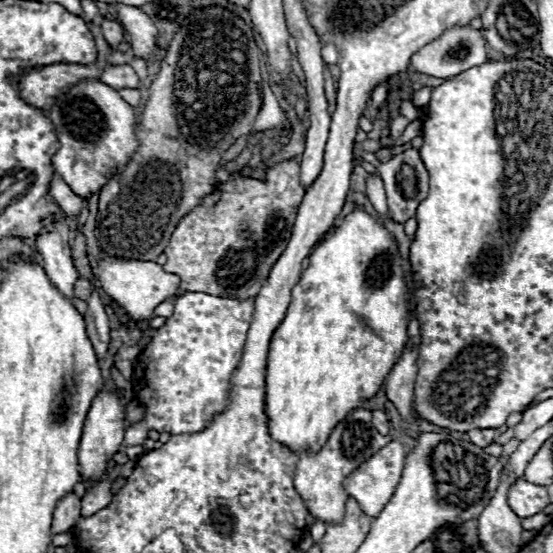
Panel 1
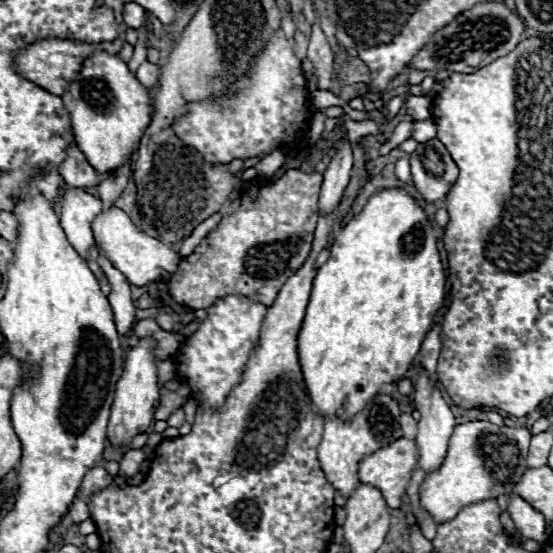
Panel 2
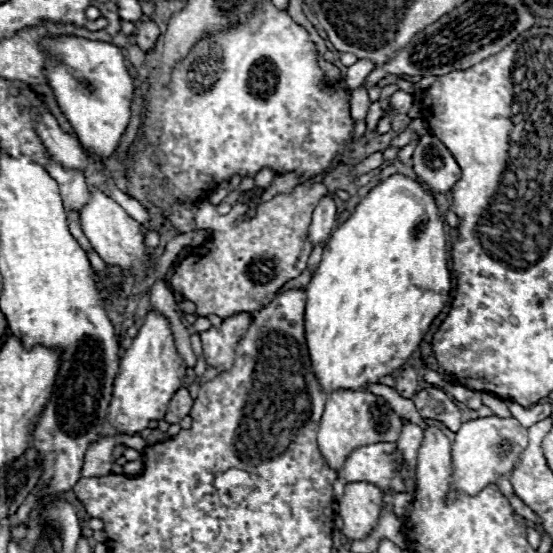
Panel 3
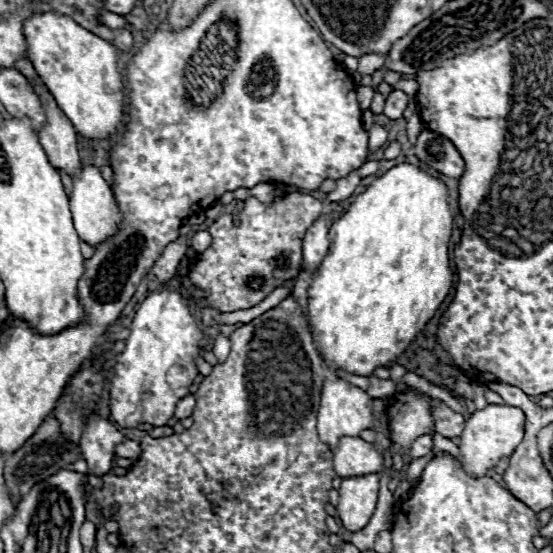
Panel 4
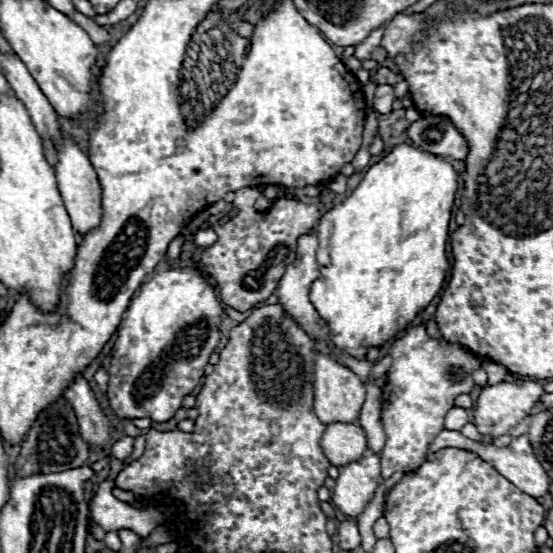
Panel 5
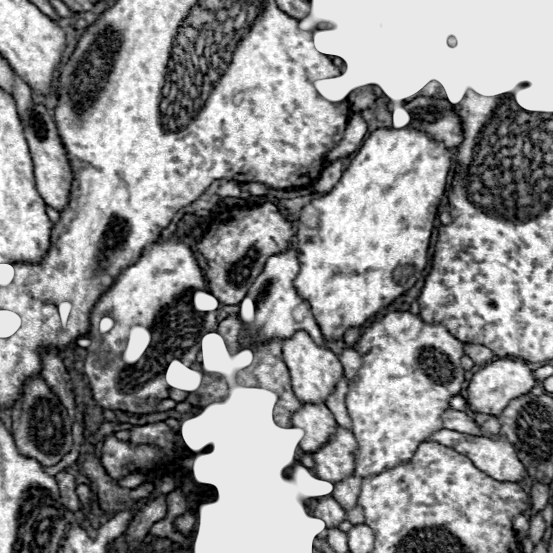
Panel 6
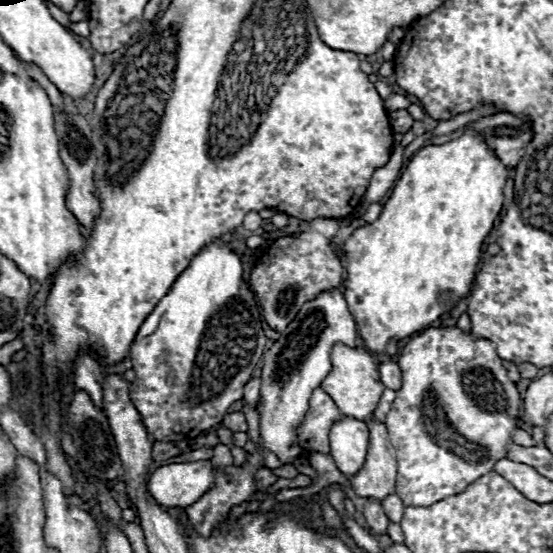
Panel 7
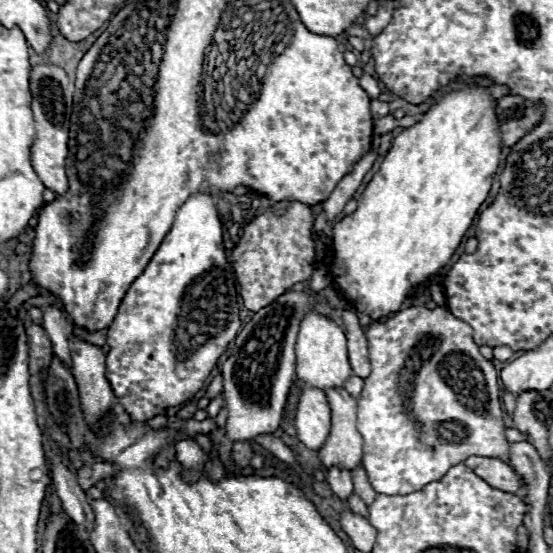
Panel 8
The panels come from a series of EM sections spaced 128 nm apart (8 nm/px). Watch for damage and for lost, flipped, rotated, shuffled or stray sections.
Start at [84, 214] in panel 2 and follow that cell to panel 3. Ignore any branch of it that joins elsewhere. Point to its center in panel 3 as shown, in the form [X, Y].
[72, 184]

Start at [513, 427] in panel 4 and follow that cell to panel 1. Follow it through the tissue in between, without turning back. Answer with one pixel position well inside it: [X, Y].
[446, 481]

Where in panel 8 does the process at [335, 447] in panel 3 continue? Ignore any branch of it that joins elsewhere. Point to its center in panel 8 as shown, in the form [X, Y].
[321, 347]

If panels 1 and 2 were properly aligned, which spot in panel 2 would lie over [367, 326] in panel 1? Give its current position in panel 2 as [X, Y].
[393, 317]

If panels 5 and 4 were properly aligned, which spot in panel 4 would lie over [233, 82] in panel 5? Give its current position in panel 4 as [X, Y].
[240, 86]

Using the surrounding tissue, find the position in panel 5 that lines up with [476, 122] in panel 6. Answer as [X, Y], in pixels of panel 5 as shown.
[495, 130]

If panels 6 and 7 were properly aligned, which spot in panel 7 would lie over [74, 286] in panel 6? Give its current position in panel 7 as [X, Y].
[120, 316]

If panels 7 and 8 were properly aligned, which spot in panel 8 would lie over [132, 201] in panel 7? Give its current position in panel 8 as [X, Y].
[111, 178]

